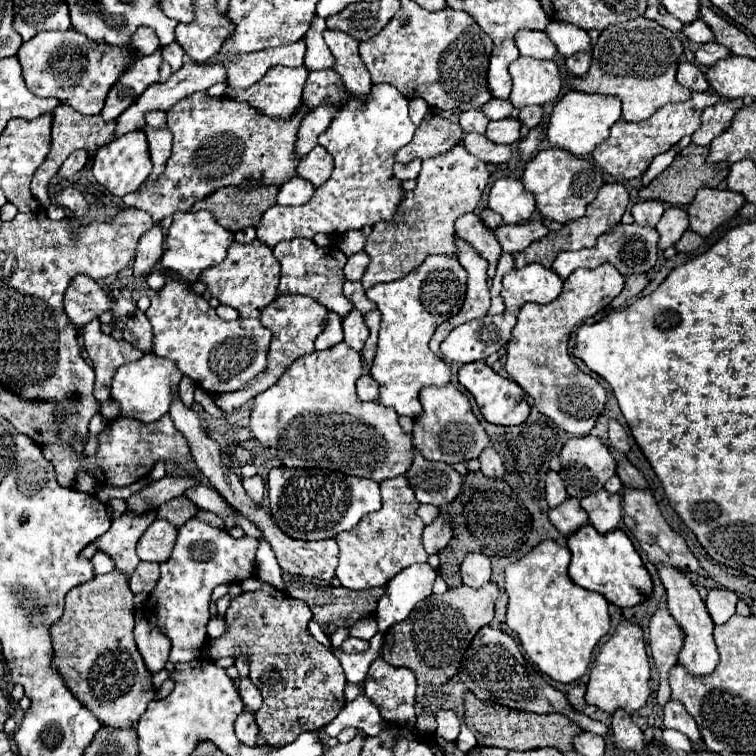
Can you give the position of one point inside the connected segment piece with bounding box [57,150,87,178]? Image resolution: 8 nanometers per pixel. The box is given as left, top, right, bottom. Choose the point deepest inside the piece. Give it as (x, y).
(75, 162)

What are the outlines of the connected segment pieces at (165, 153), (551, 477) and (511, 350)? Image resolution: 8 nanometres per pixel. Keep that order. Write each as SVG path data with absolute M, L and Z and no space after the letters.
M143 128L143 132L147 134L147 142L149 142L149 154L153 160L153 172L149 176L149 180L145 184L151 184L159 178L159 174L165 168L167 158L171 156L171 140L173 134L169 128Z
M549 472L547 474L547 488L545 490L547 490L547 504L549 504L549 508L555 508L563 500L569 498L569 494L567 494L567 490L563 486L563 480L559 478L557 472Z
M603 264L595 270L575 270L565 288L551 304L527 302L517 316L513 336L507 344L505 370L525 394L535 400L539 412L551 418L559 428L573 436L587 436L597 418L605 410L605 388L589 374L585 374L569 356L569 336L587 318L603 310L623 290L625 278L611 266Z

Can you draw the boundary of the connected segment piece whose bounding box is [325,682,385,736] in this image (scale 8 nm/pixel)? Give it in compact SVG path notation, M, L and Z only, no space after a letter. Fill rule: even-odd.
M363 682L359 684L359 690L361 694L353 702L347 702L345 708L339 712L339 716L329 726L325 726L325 734L337 736L347 726L359 728L367 736L375 736L381 732L385 722L383 718L379 718L379 710L375 708L375 704L363 694Z

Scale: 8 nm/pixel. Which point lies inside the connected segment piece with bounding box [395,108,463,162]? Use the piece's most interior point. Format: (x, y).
(440, 131)

